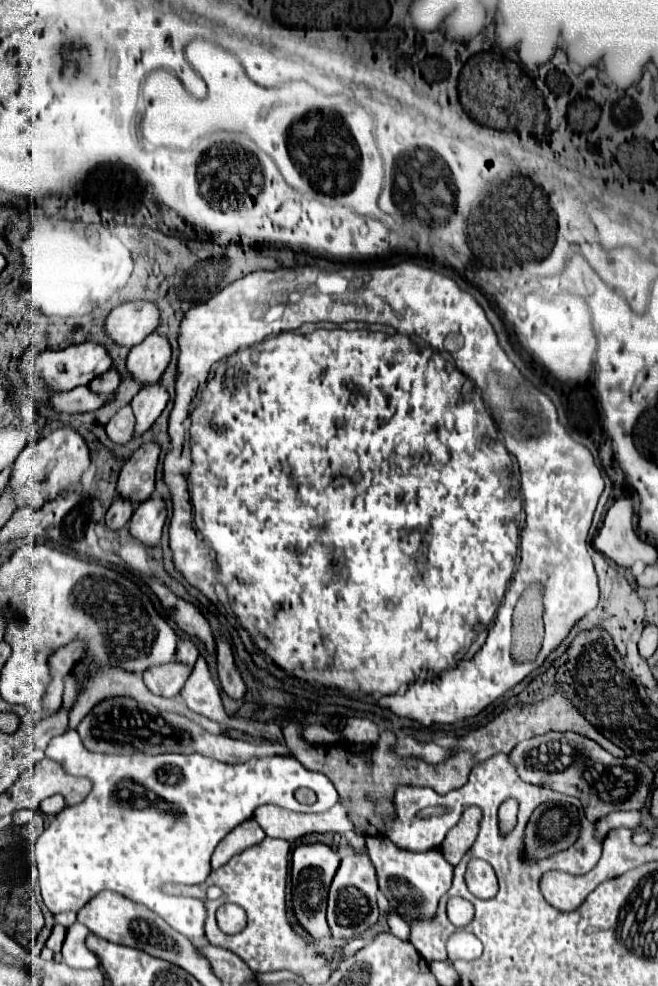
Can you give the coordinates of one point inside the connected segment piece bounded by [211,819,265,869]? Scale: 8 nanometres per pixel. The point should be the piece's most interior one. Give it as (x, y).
(248, 833)

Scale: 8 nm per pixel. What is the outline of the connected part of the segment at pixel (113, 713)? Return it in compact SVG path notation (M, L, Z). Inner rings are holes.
M109 697L97 703L79 723L77 733L89 751L97 753L195 753L213 757L221 763L243 763L251 757L269 755L269 745L251 745L245 741L229 739L225 735L213 735L201 725L193 723L189 717L179 713L167 713L151 705L143 705L131 697ZM193 741L193 745L191 745Z

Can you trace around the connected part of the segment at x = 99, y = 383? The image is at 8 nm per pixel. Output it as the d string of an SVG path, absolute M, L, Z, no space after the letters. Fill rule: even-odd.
M109 369L107 373L103 373L101 377L95 377L89 383L89 387L97 393L113 393L119 385L121 385L121 375L117 369Z

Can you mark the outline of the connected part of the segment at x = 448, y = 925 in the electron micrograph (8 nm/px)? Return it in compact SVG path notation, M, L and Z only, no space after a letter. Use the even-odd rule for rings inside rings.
M439 903L437 915L433 919L421 919L413 921L411 925L411 943L413 947L425 957L425 961L445 961L447 959L447 939L457 931L457 927L447 919L445 903Z

